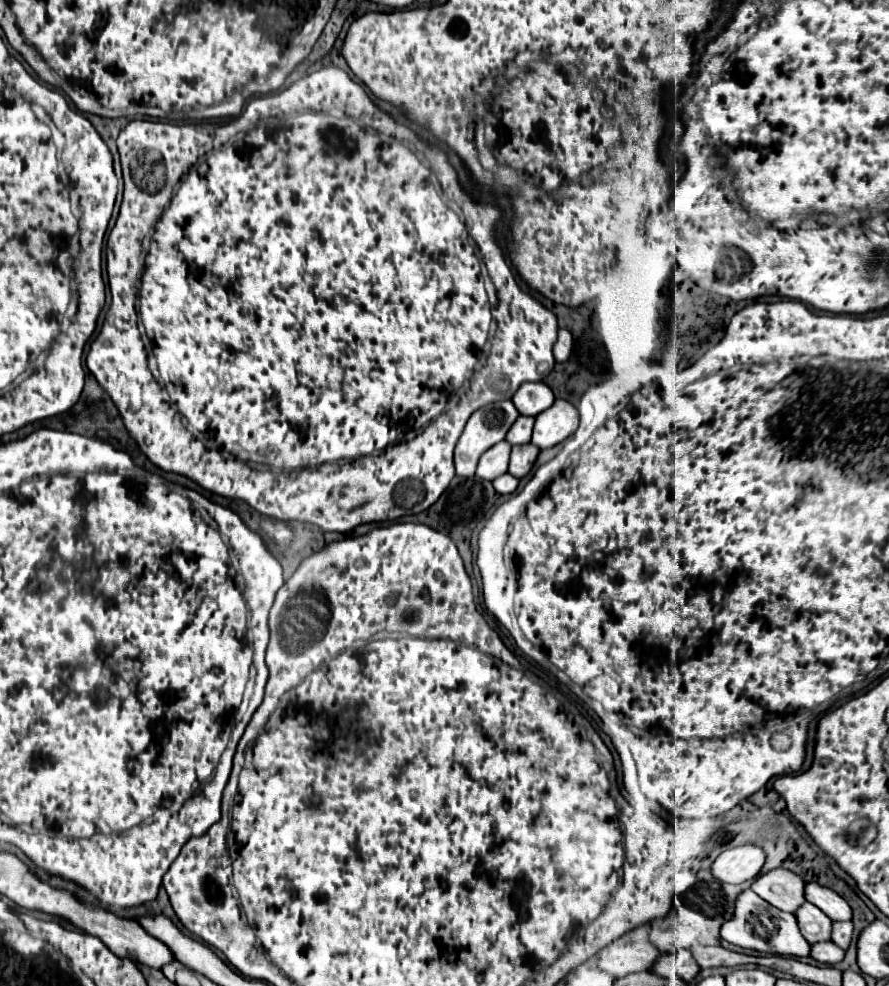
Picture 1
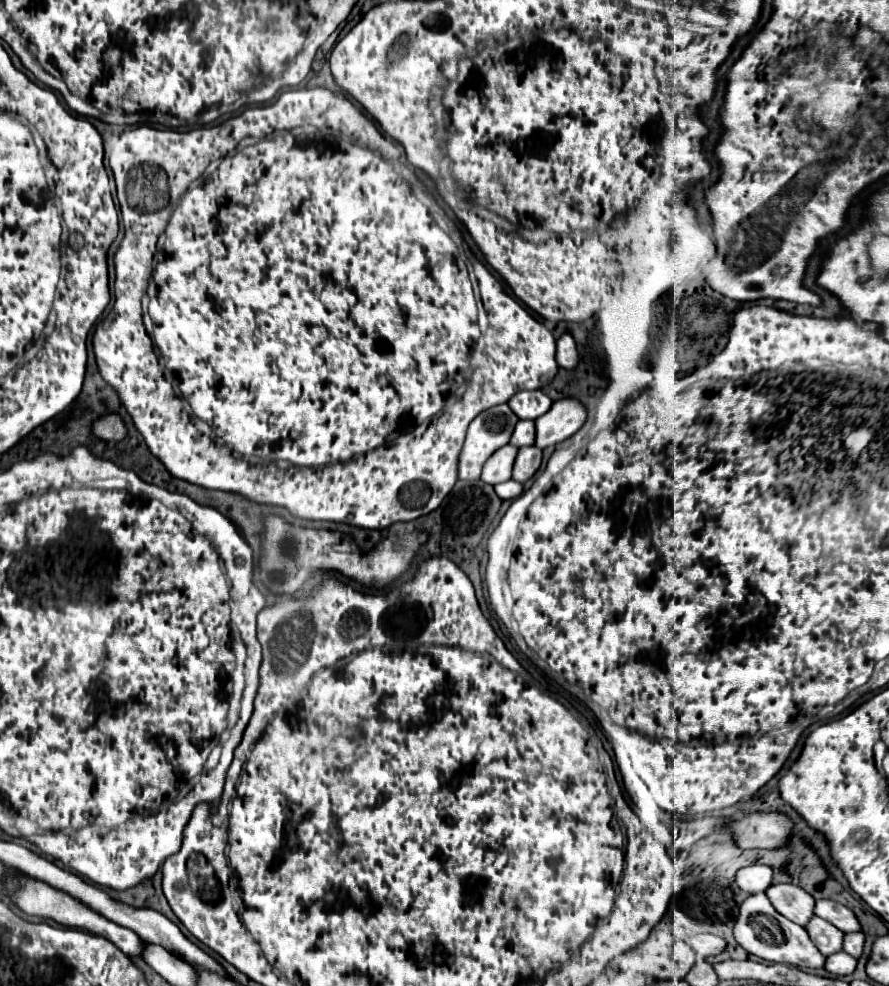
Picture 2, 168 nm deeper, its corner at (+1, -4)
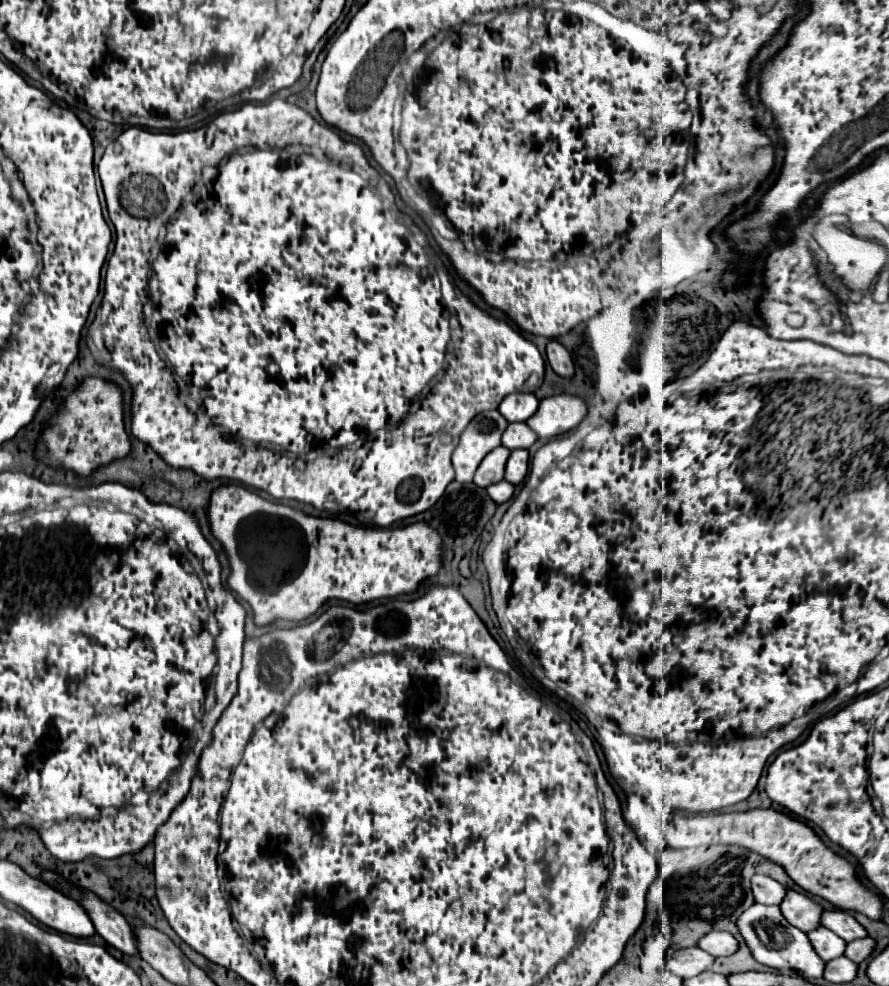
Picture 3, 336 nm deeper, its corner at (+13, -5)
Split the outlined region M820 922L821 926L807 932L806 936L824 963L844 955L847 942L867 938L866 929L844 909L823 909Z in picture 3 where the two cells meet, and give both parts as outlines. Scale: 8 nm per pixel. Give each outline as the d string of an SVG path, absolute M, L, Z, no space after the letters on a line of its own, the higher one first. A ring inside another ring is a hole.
M823 909L820 922L822 926L834 932L834 934L838 935L845 942L852 942L852 940L859 938L867 938L866 929L844 909Z
M817 926L811 932L807 932L806 936L808 936L812 948L824 960L824 963L844 955L847 942L826 927Z

